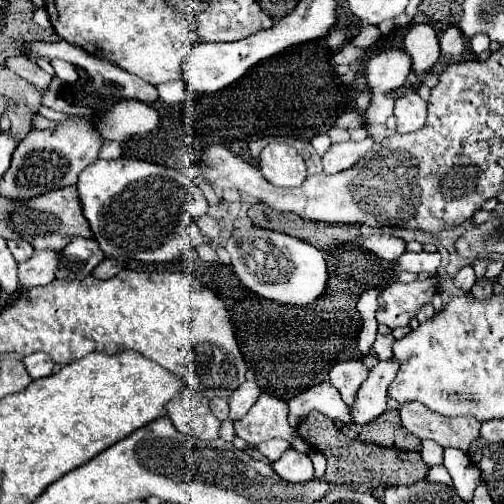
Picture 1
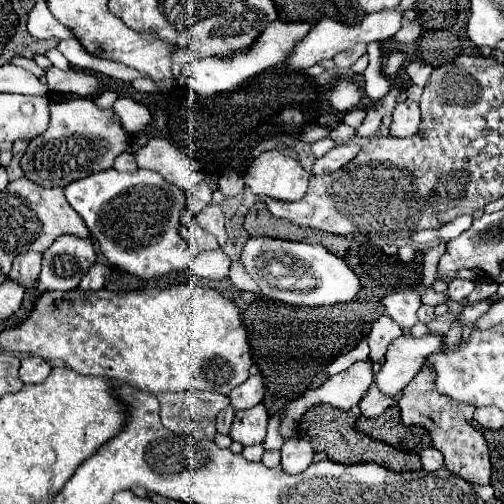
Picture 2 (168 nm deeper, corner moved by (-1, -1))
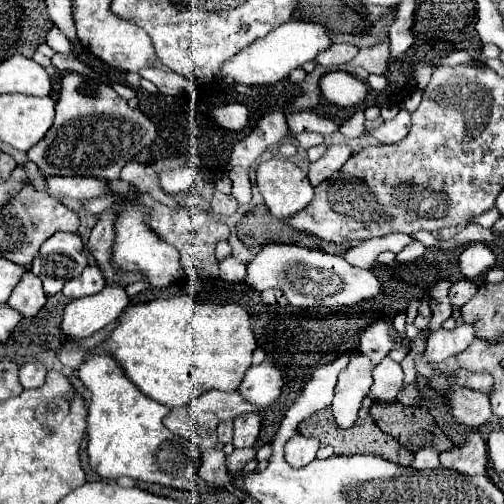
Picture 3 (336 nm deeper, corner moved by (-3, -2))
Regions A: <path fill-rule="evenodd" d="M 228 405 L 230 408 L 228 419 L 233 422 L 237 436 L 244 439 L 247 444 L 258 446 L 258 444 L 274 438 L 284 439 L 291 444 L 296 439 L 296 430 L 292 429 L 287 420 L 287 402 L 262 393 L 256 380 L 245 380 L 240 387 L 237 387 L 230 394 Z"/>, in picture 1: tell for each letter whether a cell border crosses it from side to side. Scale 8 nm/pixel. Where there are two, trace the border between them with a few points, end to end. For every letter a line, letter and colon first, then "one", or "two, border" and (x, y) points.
A: two, border (262, 393), (246, 413), (233, 422)

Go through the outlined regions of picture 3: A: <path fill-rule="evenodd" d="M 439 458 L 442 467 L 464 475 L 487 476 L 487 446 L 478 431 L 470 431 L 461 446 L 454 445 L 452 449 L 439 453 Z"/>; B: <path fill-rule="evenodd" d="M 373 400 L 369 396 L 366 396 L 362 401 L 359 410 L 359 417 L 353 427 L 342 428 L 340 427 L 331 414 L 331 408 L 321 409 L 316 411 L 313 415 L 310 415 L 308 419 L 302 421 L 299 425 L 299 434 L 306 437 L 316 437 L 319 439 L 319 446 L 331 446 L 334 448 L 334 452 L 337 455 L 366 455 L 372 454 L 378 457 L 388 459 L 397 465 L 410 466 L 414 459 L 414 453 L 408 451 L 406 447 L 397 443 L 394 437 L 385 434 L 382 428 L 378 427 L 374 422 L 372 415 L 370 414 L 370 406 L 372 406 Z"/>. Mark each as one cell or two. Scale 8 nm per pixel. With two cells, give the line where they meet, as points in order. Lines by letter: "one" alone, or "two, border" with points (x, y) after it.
A: one
B: one

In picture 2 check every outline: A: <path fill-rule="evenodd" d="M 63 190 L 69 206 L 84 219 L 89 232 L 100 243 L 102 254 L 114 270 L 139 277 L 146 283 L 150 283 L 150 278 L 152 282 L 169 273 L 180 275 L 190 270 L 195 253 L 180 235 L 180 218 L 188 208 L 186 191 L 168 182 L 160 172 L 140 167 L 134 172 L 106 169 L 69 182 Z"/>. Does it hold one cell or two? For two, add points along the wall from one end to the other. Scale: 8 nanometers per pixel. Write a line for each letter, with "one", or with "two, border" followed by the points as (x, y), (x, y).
A: one

